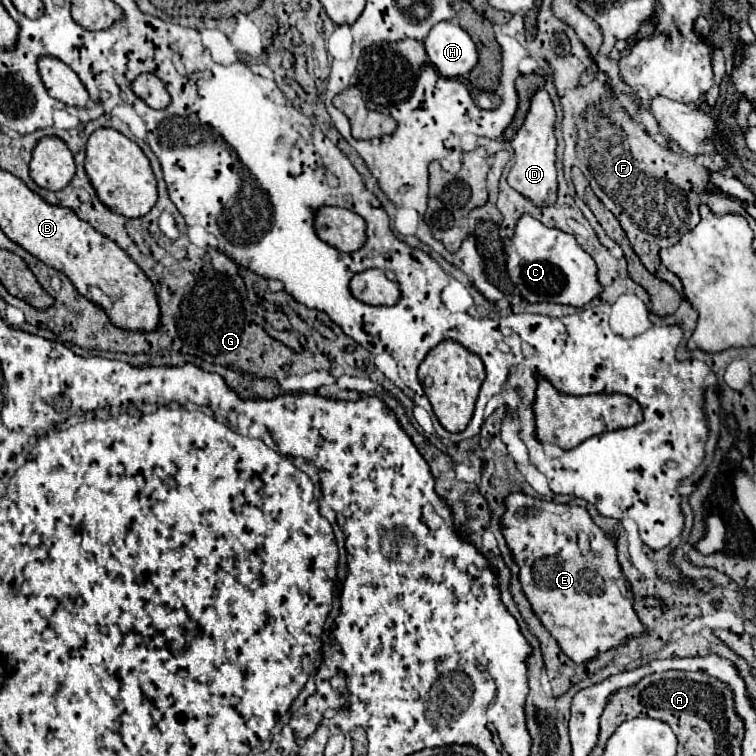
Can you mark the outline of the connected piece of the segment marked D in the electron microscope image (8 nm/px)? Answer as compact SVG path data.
M537 90L531 98L531 108L527 112L527 118L523 126L517 130L517 134L511 140L511 146L515 150L515 164L507 176L507 182L511 188L515 188L521 196L529 198L535 206L551 206L557 196L557 170L555 170L555 134L553 134L553 120L555 110L549 100L549 94L545 90Z

